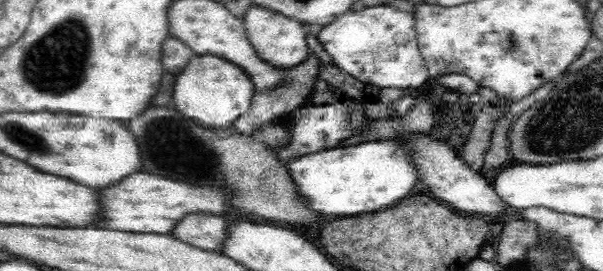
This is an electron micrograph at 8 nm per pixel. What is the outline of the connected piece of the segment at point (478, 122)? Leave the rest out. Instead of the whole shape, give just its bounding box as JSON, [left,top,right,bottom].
[461,96,515,173]

